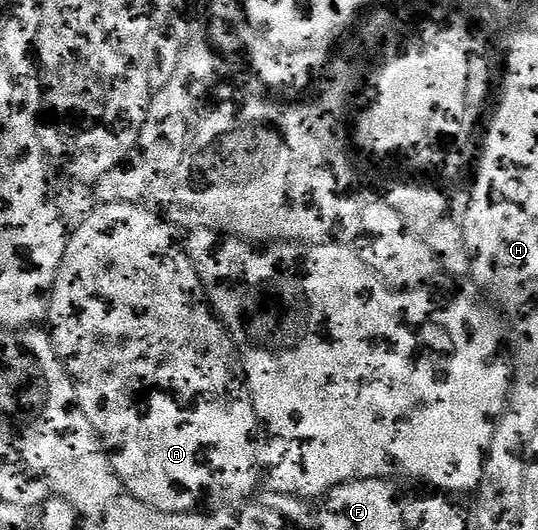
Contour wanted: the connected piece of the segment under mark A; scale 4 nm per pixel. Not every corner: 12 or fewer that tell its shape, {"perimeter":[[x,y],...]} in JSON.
{"perimeter":[[97,204],[47,328],[139,502],[257,484],[229,329],[164,216]]}

